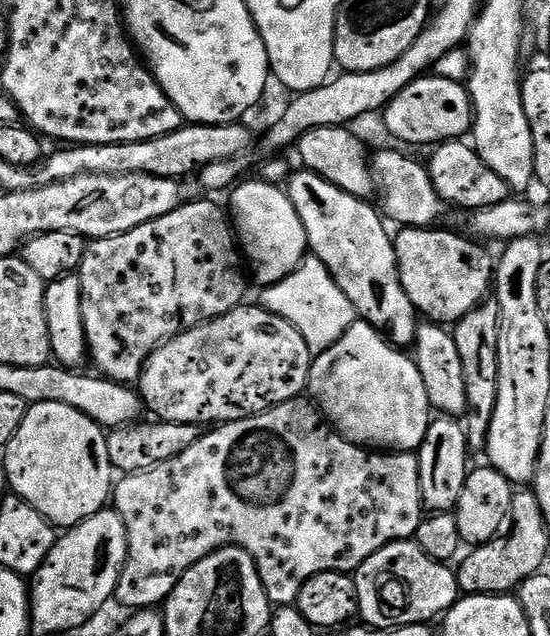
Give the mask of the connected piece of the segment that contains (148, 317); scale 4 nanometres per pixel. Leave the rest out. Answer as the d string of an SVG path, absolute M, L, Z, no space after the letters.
M191 199L169 211L169 215L133 227L133 231L94 238L81 259L77 276L83 292L83 326L90 360L95 360L96 370L107 380L120 383L138 382L143 365L158 345L187 329L223 317L248 300L249 277L237 234L224 206L222 209L211 201Z

